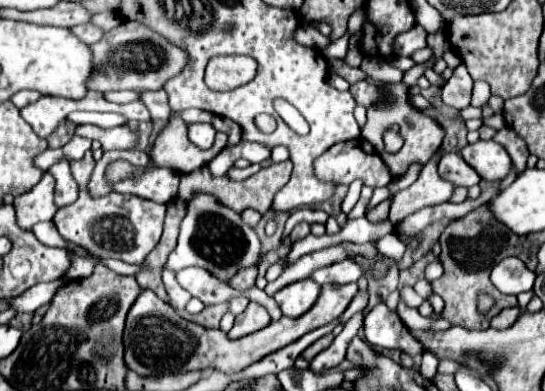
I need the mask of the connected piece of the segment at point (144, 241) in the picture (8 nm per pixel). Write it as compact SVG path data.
M88 151L80 161L70 163L72 175L76 183L80 185L80 195L72 205L60 207L54 215L54 225L58 233L70 241L76 243L94 255L102 259L120 259L130 265L140 265L144 257L156 247L162 235L162 223L166 215L166 205L148 201L136 195L120 195L120 193L108 193L104 197L92 197L88 193L88 183L92 177L92 171L96 167L96 161L92 157L92 151Z

